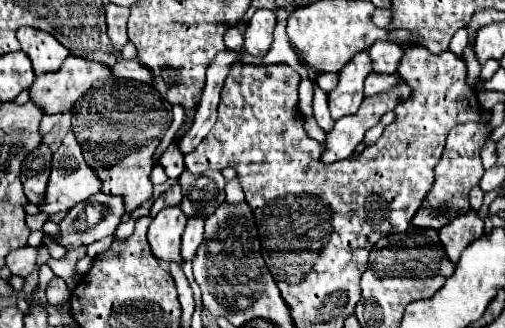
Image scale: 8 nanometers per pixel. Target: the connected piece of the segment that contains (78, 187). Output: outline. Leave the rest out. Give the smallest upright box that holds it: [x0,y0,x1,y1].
[39,132,101,216]

